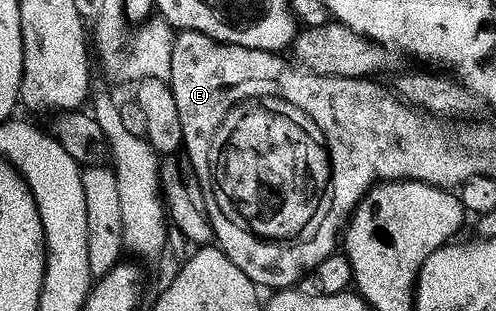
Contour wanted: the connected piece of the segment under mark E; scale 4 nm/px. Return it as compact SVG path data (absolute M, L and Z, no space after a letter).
M179 31L174 37L174 45L172 46L172 70L170 71L169 86L172 94L176 98L176 108L180 110L180 122L182 123L182 143L184 152L190 155L190 164L200 171L206 172L206 176L210 179L210 188L208 184L208 196L218 207L218 212L226 220L213 221L213 237L216 239L217 247L221 248L224 254L228 254L228 258L232 258L232 262L236 262L236 266L240 266L240 270L244 270L244 274L248 274L248 278L252 278L252 282L261 286L263 289L281 290L297 285L302 275L310 272L320 262L324 262L324 258L335 255L337 246L340 244L340 237L343 235L344 229L349 221L350 215L354 213L354 207L362 201L362 197L379 182L388 180L419 180L425 184L429 184L432 180L438 180L438 172L442 172L442 168L438 168L438 164L442 164L442 132L446 132L449 123L443 122L441 119L435 118L409 104L405 100L399 98L393 91L390 92L386 88L381 88L374 78L359 78L356 76L320 76L317 72L310 71L305 66L299 66L297 63L289 64L285 60L285 55L277 52L265 52L264 50L256 50L255 48L241 48L238 44L222 44L218 40L214 40L210 36L205 36L199 32Z

